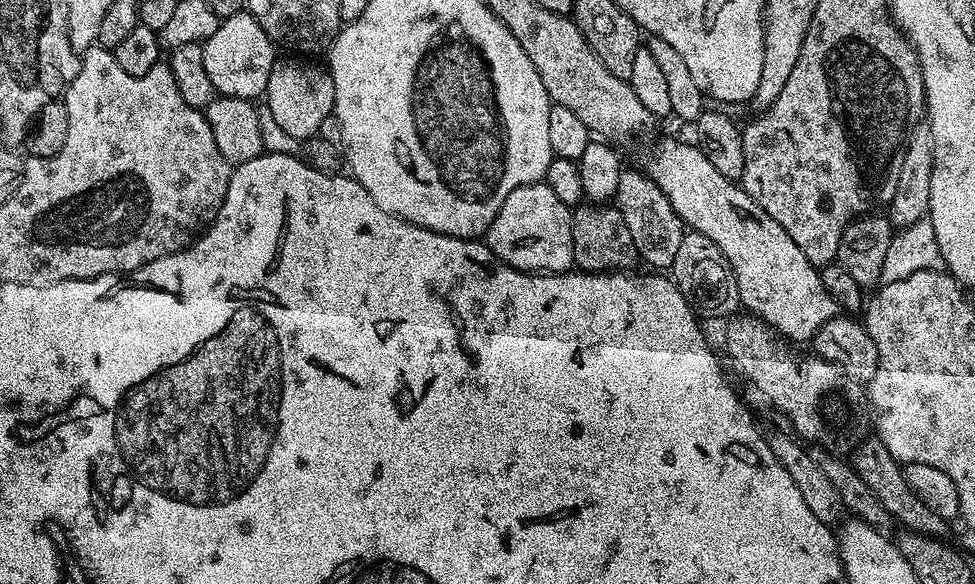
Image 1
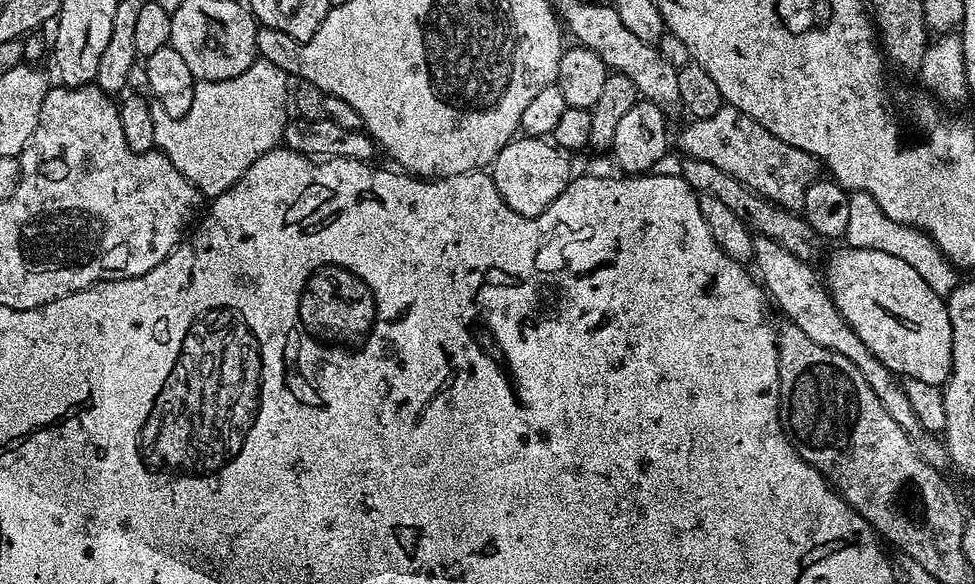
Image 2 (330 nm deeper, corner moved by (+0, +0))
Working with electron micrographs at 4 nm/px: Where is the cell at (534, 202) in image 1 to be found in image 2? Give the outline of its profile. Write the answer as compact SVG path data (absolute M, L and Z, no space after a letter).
M521 135L497 154L490 165L490 175L498 194L519 216L537 216L547 210L566 190L574 171L568 165L569 157L547 139Z

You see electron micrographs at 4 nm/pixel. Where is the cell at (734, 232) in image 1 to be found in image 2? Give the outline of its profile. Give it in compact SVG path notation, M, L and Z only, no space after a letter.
M841 246L829 258L824 272L822 268L822 284L850 330L893 374L939 386L948 383L948 375L952 373L952 331L945 297L930 290L926 281L907 262L902 262L902 258L894 258L894 254L882 250Z

